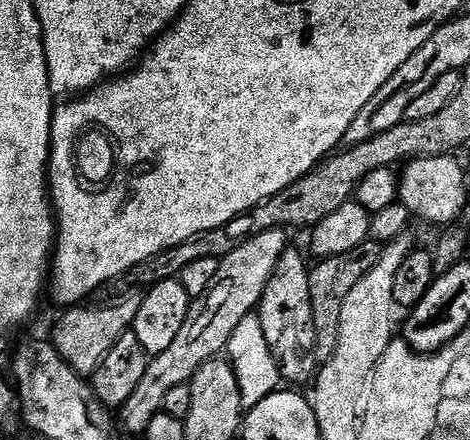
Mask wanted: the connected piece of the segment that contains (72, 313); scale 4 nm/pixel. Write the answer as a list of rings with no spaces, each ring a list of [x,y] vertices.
[[[140,300],[121,301],[118,305],[101,305],[92,309],[89,303],[81,303],[76,307],[69,307],[57,321],[53,329],[51,344],[57,348],[59,355],[76,373],[92,375],[103,363],[107,351],[115,347],[115,343],[122,335],[130,332],[135,315],[141,306]]]

